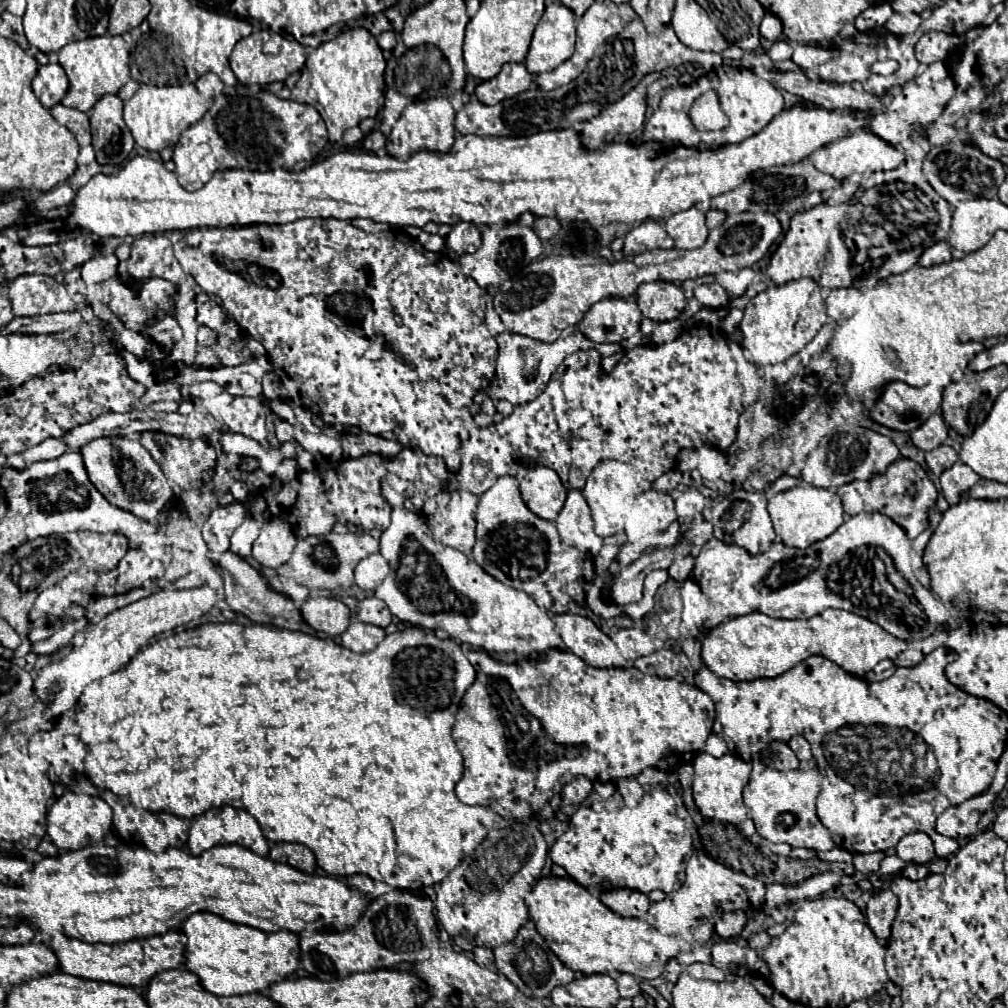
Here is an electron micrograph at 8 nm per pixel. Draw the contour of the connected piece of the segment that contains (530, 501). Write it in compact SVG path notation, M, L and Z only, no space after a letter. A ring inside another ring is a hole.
M535 463L527 467L523 473L519 473L517 481L527 507L541 519L555 521L567 493L557 473L549 465Z

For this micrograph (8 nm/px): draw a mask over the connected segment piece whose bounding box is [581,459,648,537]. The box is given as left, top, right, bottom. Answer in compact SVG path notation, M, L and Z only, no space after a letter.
M611 459L599 463L599 467L595 467L595 471L591 471L591 475L587 477L585 487L583 487L581 493L583 493L585 501L587 501L587 505L591 507L597 535L609 537L609 535L617 533L619 529L623 529L625 513L631 513L637 497L648 491L648 489L641 489L641 484L644 481L644 478L629 463L611 461Z

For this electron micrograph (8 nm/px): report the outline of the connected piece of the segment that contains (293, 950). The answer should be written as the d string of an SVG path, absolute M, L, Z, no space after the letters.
M199 911L185 919L181 933L187 937L183 953L185 967L193 975L199 975L201 987L213 995L261 993L297 967L299 943L297 937L285 929L265 933L255 927L219 919L207 911Z

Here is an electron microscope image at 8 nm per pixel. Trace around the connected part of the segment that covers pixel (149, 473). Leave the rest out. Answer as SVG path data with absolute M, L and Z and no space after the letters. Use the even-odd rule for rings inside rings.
M103 437L103 439L93 439L91 443L87 443L87 447L79 449L79 453L83 455L87 479L91 479L91 485L109 503L151 521L161 531L169 523L177 523L177 521L183 521L185 531L193 531L191 523L185 521L181 507L175 503L173 489L163 477L159 463L151 457L151 453L139 441L131 441L127 437ZM117 463L121 463L121 469L117 467Z

